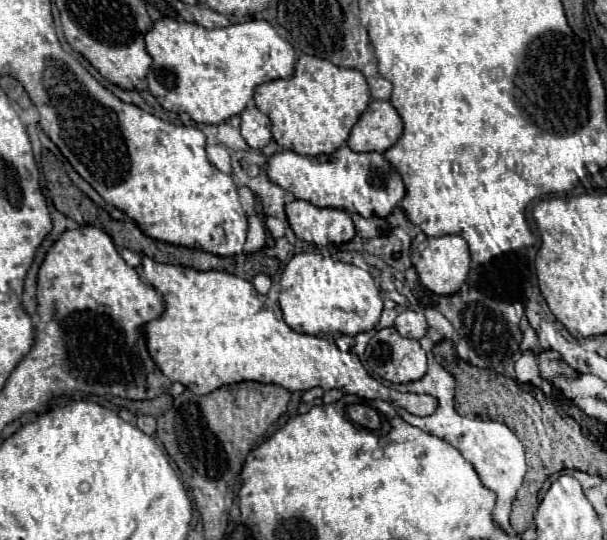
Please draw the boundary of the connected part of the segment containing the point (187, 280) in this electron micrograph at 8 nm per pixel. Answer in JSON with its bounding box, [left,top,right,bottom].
[143,257,439,417]

